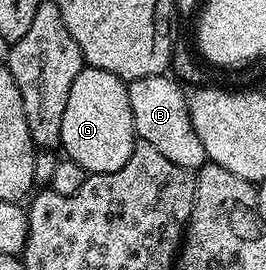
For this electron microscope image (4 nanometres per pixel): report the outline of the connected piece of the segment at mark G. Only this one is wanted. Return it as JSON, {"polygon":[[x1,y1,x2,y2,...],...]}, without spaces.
{"polygon":[[85,65,70,84,66,112,62,112,60,146,88,174,118,172,134,152,137,144,134,116,130,112,128,83,105,70]]}

